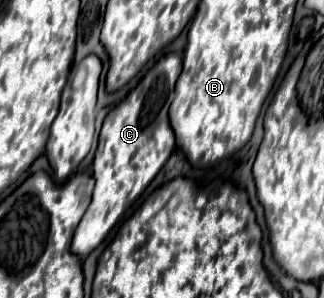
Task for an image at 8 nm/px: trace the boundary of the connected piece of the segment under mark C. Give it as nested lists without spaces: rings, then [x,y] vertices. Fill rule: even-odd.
[[[166,53],[154,67],[140,79],[140,83],[114,107],[104,123],[98,137],[98,149],[94,155],[94,195],[88,211],[76,227],[72,239],[72,251],[84,259],[96,249],[108,231],[116,225],[122,213],[136,201],[136,197],[148,187],[148,183],[162,169],[170,153],[174,151],[174,131],[170,129],[168,107],[174,99],[174,83],[182,71],[182,59],[176,53]]]

